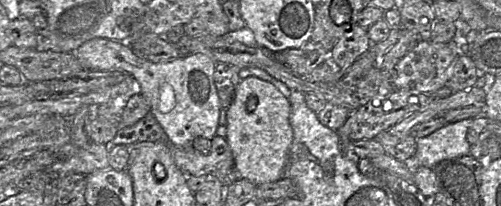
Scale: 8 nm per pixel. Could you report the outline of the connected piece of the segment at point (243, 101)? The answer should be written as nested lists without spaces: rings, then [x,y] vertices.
[[[249,76],[241,80],[227,109],[227,135],[234,157],[234,168],[242,179],[255,185],[275,182],[284,177],[293,130],[290,125],[291,105],[274,84]]]

